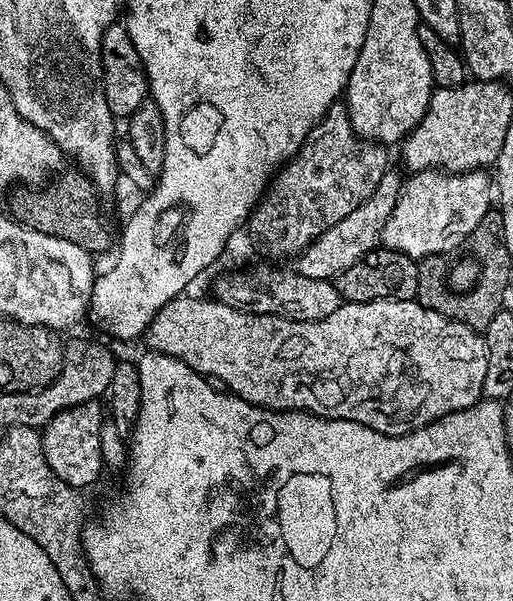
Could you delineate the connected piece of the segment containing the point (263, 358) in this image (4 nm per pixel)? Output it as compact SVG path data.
M182 295L171 299L162 306L160 310L153 316L153 321L150 322L148 328L143 333L143 340L149 344L148 348L155 353L162 353L168 357L174 357L179 359L183 363L187 363L187 367L191 367L195 372L201 374L202 377L207 375L219 376L227 383L227 390L230 393L235 394L236 397L241 397L247 403L252 405L261 405L265 409L275 409L278 411L304 411L307 413L314 413L316 417L330 417L331 419L347 419L348 421L354 421L355 423L363 423L367 427L371 427L375 431L379 431L383 435L395 435L396 437L402 437L405 433L414 433L419 427L424 425L430 425L435 419L443 419L443 415L451 415L455 411L463 411L467 407L474 405L476 401L482 400L485 392L485 380L487 379L487 347L485 346L485 338L476 329L469 329L463 323L455 323L451 319L447 319L442 313L436 313L431 311L427 307L423 307L417 300L411 301L368 301L367 303L355 303L354 301L347 301L342 303L331 315L327 315L327 319L319 319L318 321L292 321L286 317L276 317L273 313L248 313L242 309L236 309L230 305L224 305L222 301L216 299L208 299L204 301L201 297L189 297L190 295Z

